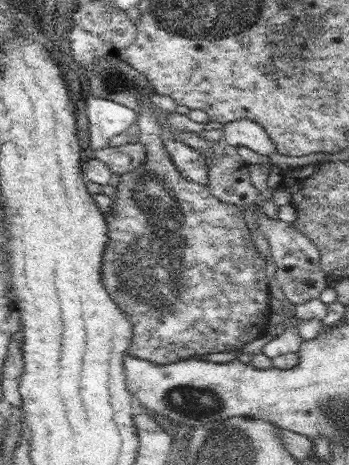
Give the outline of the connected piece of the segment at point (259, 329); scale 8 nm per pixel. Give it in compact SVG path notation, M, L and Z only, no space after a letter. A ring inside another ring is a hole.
M143 104L137 117L138 142L145 147L144 162L135 170L131 170L120 175L119 184L117 184L117 193L112 197L113 205L111 211L106 215L105 223L107 223L109 241L107 242L103 259L101 279L103 280L105 289L117 303L119 309L129 318L133 326L133 335L131 343L126 353L137 359L145 359L161 366L181 362L190 359L192 355L205 355L206 353L219 353L220 351L229 352L234 347L244 347L247 343L261 337L266 333L269 316L272 313L269 307L269 286L268 278L265 276L266 258L257 252L255 243L251 238L249 228L247 228L243 208L233 203L227 203L217 199L208 187L189 181L183 177L175 164L171 161L169 153L165 148L165 138L167 131L159 124L157 116L153 114L149 104Z

